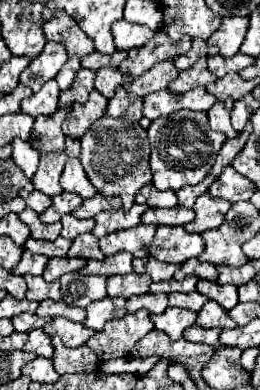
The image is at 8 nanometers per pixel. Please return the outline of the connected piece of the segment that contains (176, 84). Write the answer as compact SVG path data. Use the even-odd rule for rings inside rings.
M200 58L200 62L196 62L196 66L190 66L186 72L180 72L178 78L168 84L168 90L172 90L174 94L184 94L198 86L204 88L204 86L212 84L214 80L216 80L216 76L208 70L206 58Z

